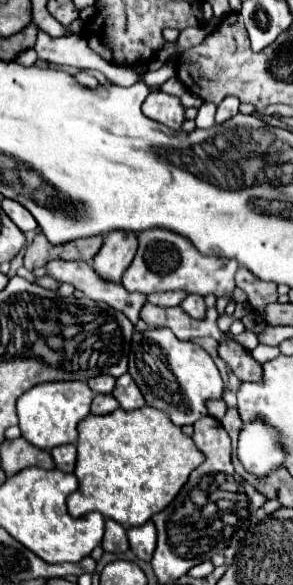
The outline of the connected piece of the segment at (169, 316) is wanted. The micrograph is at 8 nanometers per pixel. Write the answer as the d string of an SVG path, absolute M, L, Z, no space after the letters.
M146 304L142 308L142 320L148 322L150 328L170 328L180 340L192 340L198 336L212 336L214 340L222 340L222 332L216 326L216 318L216 308L208 308L206 318L202 320L190 318L180 306L160 308L154 304Z

